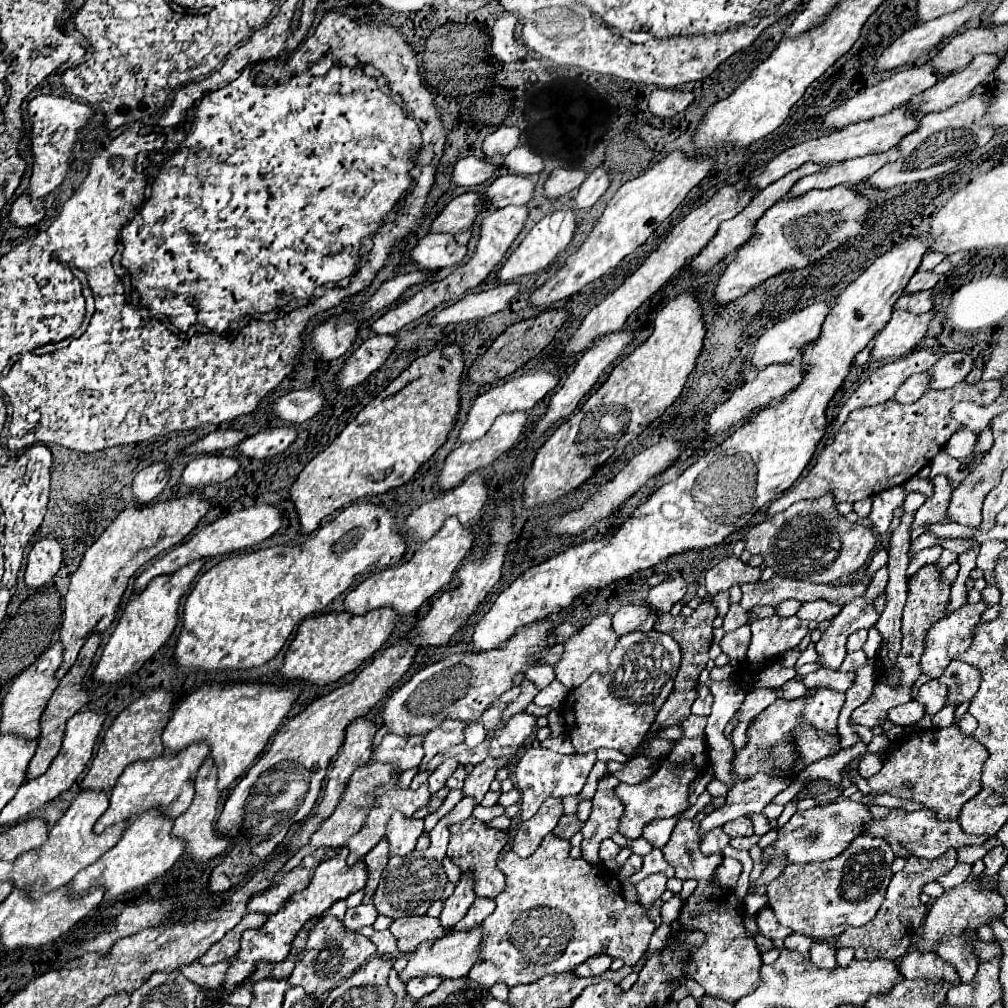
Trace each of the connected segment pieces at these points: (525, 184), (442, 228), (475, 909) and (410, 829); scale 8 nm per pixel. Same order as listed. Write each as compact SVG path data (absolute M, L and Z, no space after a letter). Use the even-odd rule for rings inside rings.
M502 174L490 186L486 186L484 198L490 200L494 208L504 208L510 204L526 204L534 194L534 182L518 174Z
M466 192L466 194L456 196L436 216L436 220L430 226L430 232L436 232L436 234L452 234L458 244L466 246L468 240L470 240L470 236L472 236L472 232L470 232L472 222L478 216L478 212L482 210L482 204L484 202L474 192Z
M476 898L474 904L468 908L466 916L452 928L456 932L466 932L478 928L490 914L494 912L494 900L490 898Z
M394 812L386 826L386 840L390 842L390 854L406 856L416 848L416 840L424 830L424 820L402 816L402 812Z

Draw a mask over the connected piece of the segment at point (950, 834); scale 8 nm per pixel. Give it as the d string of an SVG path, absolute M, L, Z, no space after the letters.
M892 808L888 816L884 818L872 818L870 824L866 824L864 834L872 834L876 838L890 842L898 842L898 844L906 844L906 848L910 848L910 852L914 852L914 856L922 856L922 858L938 858L940 854L944 854L948 848L960 848L960 846L980 846L984 844L984 836L966 836L966 832L962 832L960 824L956 820L952 822L942 822L936 820L934 812L922 808L916 812L908 812L902 808Z

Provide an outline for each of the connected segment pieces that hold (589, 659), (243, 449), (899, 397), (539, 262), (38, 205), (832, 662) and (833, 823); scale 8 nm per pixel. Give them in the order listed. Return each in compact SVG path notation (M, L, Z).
M600 614L600 616L592 618L590 624L586 624L586 628L578 628L578 632L574 632L564 642L564 658L554 666L556 678L568 690L572 690L578 684L582 684L592 672L608 672L608 654L610 654L610 650L614 650L616 642L618 642L618 634L614 632L614 628L610 624L610 614Z
M280 426L280 428L266 428L260 430L254 436L248 436L242 440L236 448L242 456L246 458L270 458L278 452L284 452L292 442L296 440L296 430L290 426Z
M914 374L914 376L910 376L910 380L900 384L898 392L894 394L894 400L902 402L902 404L910 404L910 402L918 400L926 390L928 390L928 376L926 374L924 376Z
M558 210L554 214L544 216L518 244L518 248L510 254L510 258L504 262L504 266L496 274L496 284L508 284L514 278L520 278L524 274L534 274L538 270L544 270L572 240L576 228L576 216L572 210Z
M22 194L8 210L8 220L20 228L38 224L42 218L44 218L44 202L30 200L26 194Z
M880 568L866 594L850 604L846 604L840 614L832 620L832 624L828 626L828 630L824 632L824 636L816 642L816 650L818 650L818 662L824 664L826 668L830 670L836 670L844 656L846 656L846 638L854 632L854 630L860 630L860 628L872 628L878 620L878 614L874 612L874 598L886 588L886 582L888 582L888 570L886 568Z
M840 800L834 804L814 806L804 812L794 812L794 816L780 826L780 836L774 844L762 850L762 862L768 866L776 858L786 856L786 864L808 864L808 862L824 862L832 856L838 856L856 836L862 834L864 824L872 818L864 804L852 800Z

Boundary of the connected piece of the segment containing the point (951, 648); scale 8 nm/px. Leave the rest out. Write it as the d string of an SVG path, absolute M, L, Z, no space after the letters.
M986 600L976 604L966 602L958 610L950 612L926 634L926 648L920 658L922 672L930 678L940 678L950 660L970 646L970 632L980 622L982 612L988 608Z

